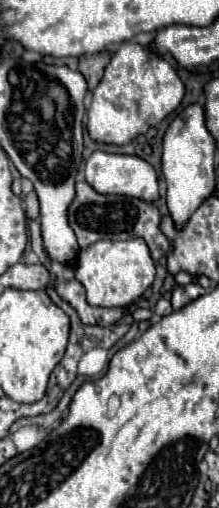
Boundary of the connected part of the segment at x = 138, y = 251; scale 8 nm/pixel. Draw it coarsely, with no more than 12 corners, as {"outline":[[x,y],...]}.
{"outline":[[99,240],[75,278],[91,306],[125,308],[153,284],[145,240]]}

